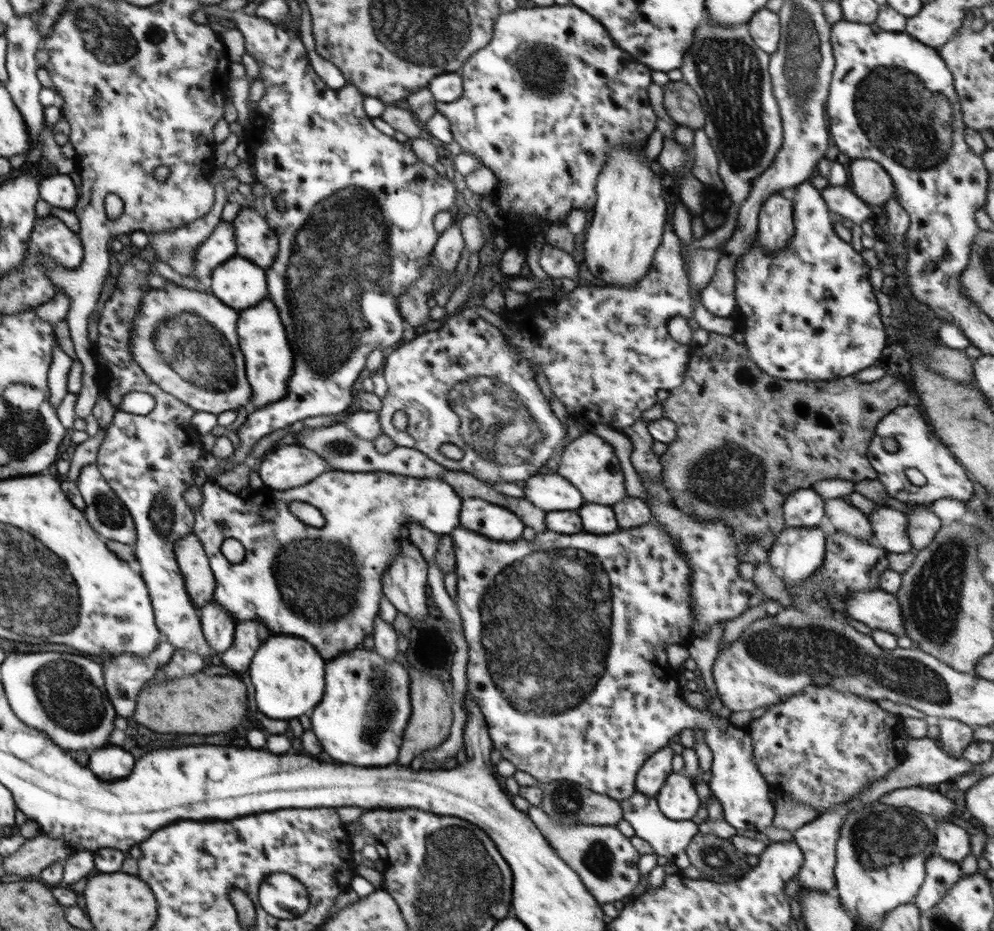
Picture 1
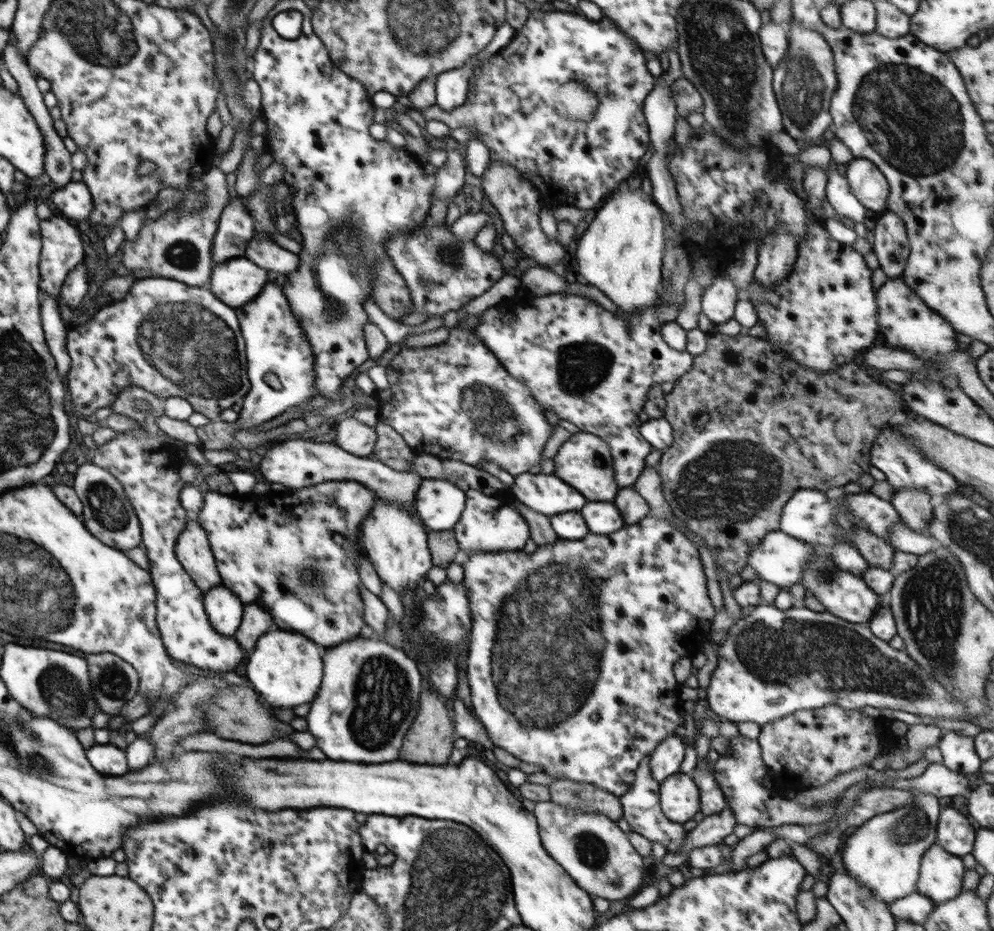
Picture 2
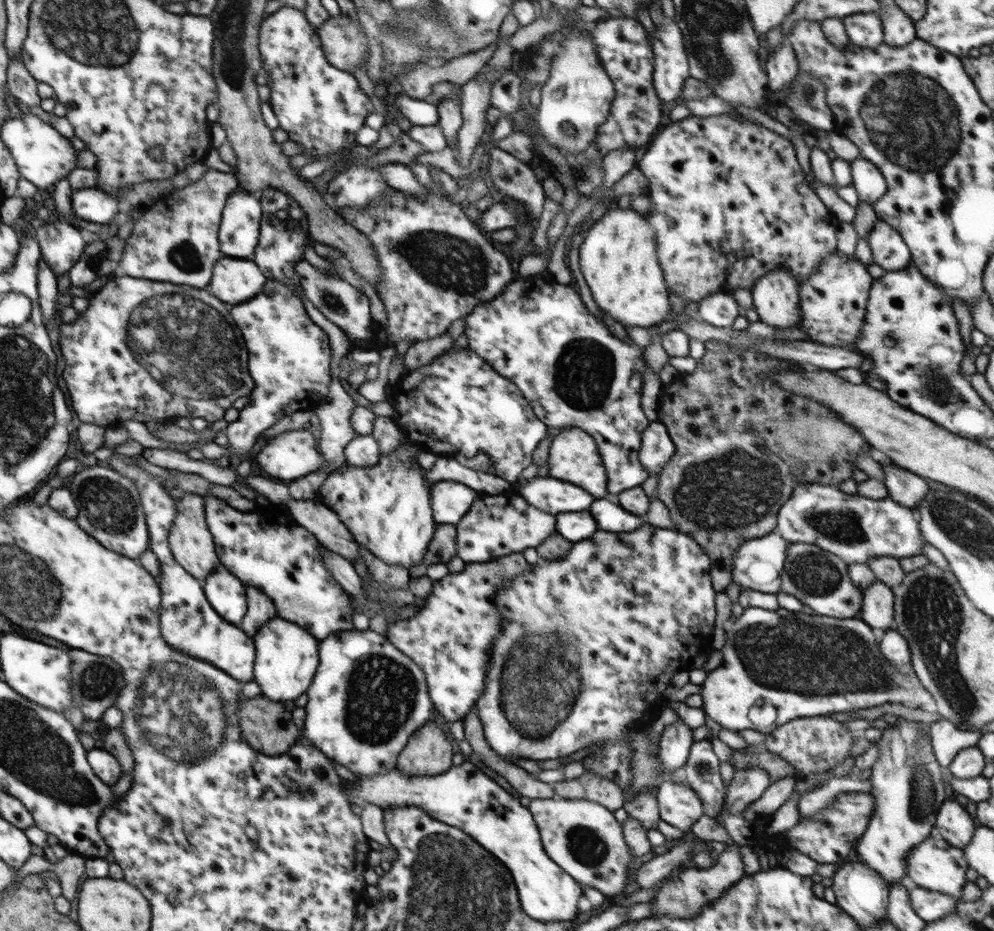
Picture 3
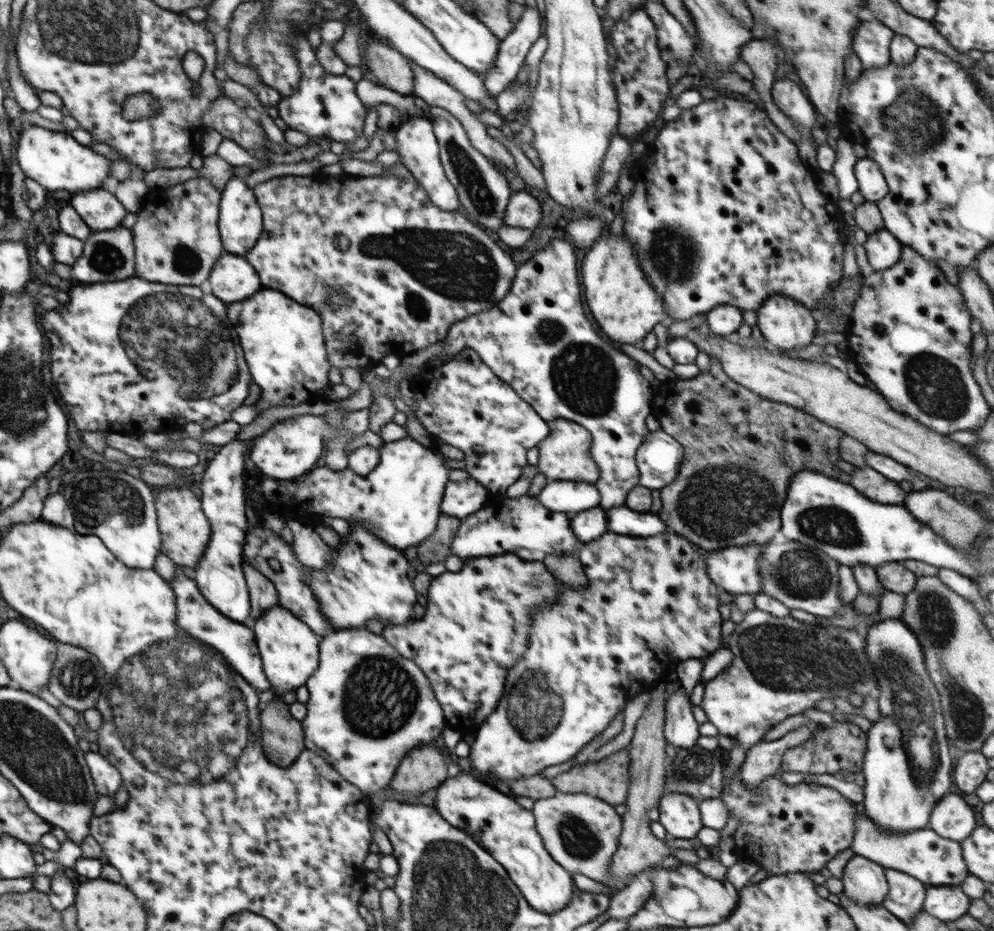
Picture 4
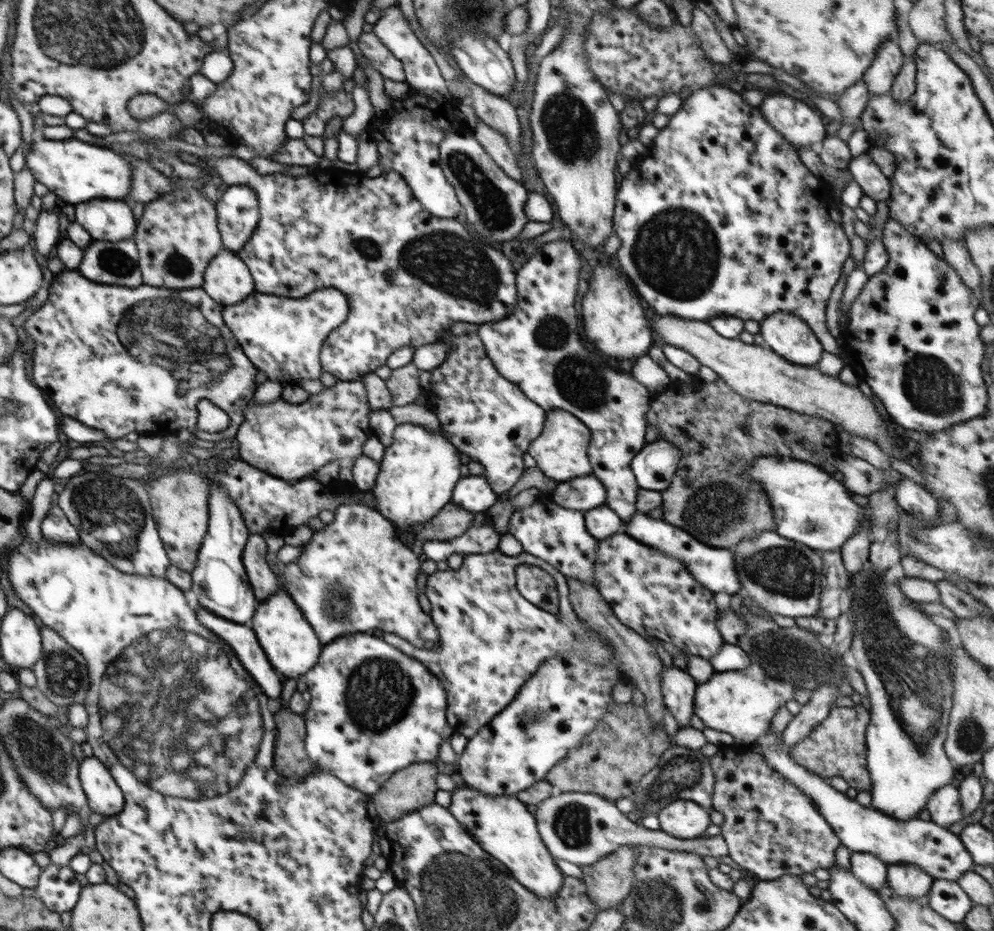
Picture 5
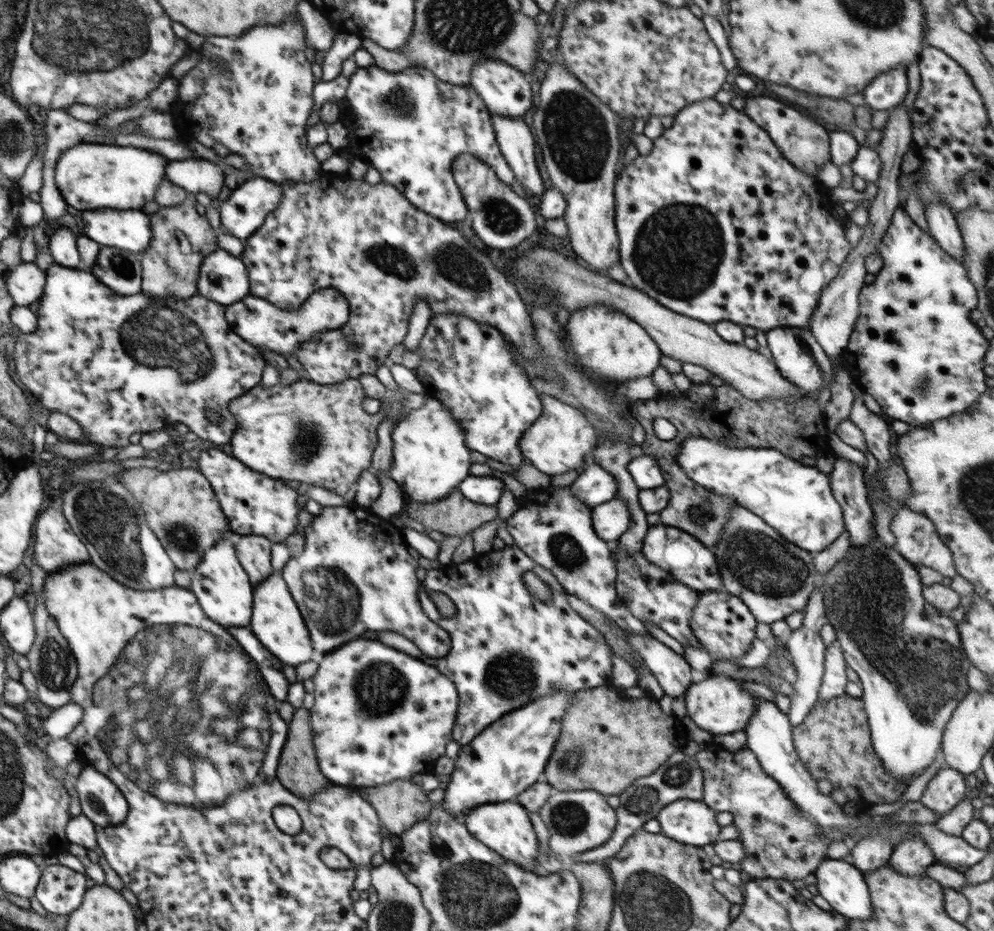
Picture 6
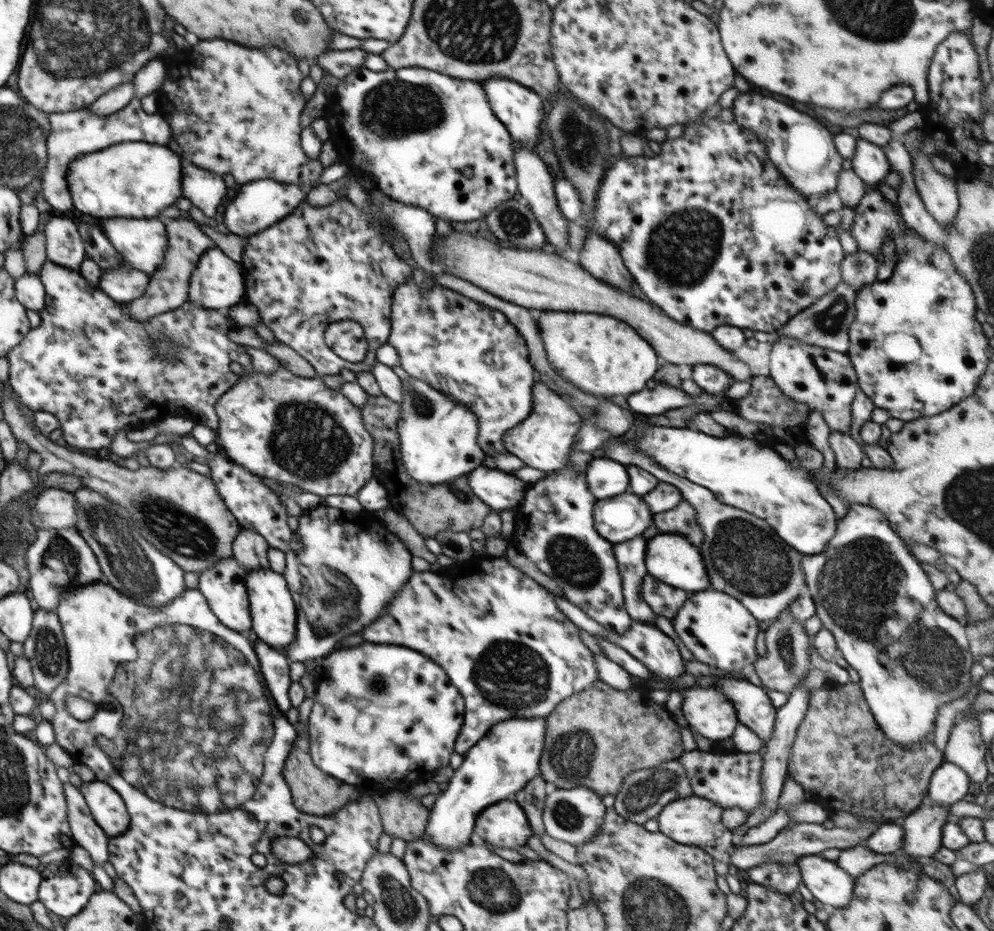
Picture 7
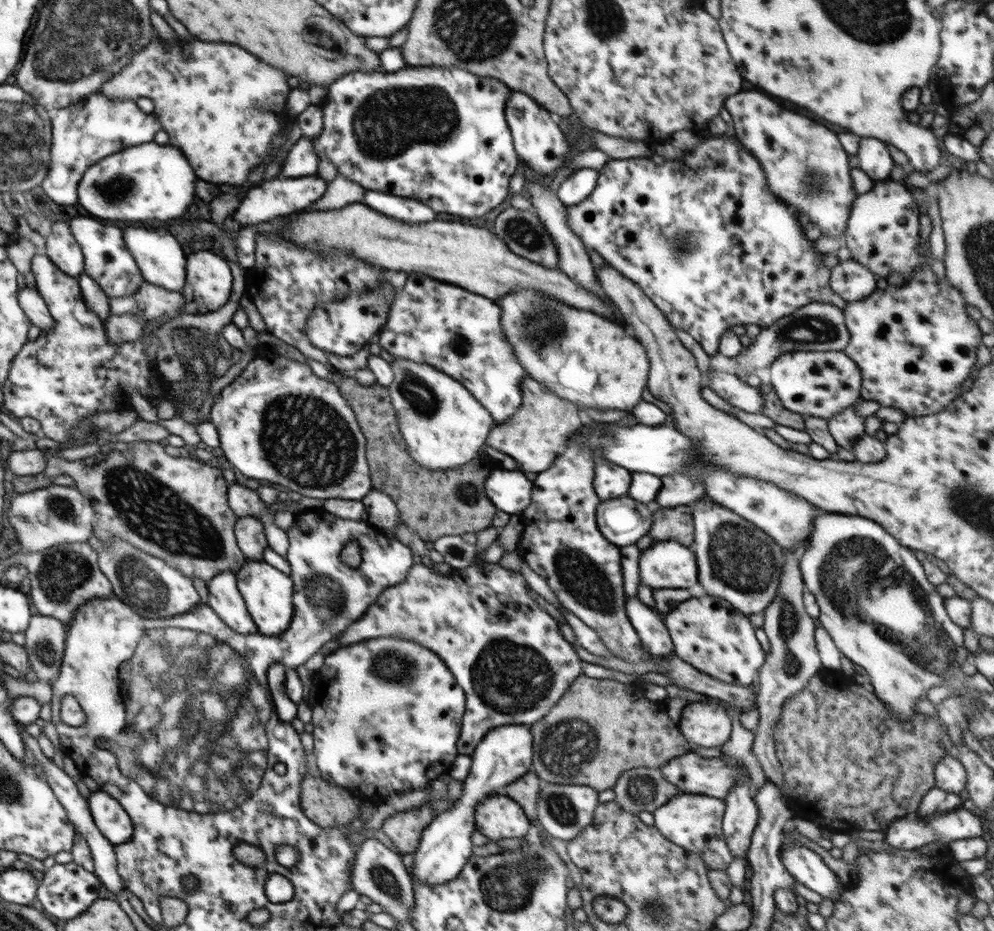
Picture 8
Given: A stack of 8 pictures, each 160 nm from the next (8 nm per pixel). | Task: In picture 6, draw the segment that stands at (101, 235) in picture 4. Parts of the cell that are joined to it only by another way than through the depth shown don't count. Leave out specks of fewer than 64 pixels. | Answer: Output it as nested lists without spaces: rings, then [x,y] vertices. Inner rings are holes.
[[[102,245],[91,273],[120,296],[141,292],[141,255]]]

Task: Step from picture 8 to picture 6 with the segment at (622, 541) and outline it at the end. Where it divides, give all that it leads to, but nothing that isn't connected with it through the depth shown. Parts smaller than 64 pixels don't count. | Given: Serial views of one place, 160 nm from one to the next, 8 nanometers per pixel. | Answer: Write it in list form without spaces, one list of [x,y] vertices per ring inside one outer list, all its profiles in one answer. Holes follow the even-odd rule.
[[[613,498],[610,502],[591,508],[591,517],[596,534],[608,544],[618,541],[628,530],[631,516],[622,498]]]

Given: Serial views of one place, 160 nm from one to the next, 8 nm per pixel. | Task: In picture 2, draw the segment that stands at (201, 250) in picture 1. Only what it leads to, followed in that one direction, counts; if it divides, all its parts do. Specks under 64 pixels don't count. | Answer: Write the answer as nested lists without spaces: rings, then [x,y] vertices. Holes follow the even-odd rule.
[[[241,197],[231,199],[222,211],[213,238],[214,265],[244,257],[246,247],[258,229],[255,218],[243,201]]]

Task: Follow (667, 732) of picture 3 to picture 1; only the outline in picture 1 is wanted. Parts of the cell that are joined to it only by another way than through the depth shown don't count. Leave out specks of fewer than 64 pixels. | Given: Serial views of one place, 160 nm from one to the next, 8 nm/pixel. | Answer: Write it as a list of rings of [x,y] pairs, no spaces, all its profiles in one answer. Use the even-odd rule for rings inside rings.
[[[669,745],[651,754],[638,771],[635,780],[636,790],[655,797],[668,775],[673,772],[672,758],[674,755],[674,750]]]

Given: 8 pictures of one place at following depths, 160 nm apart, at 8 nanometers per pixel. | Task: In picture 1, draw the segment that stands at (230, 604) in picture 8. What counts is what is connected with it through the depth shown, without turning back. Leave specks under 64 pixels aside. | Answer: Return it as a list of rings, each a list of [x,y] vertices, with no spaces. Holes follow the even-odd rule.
[[[270,297],[263,298],[248,310],[239,311],[237,336],[239,348],[246,358],[245,372],[248,374],[247,378],[252,387],[252,402],[249,410],[260,409],[284,399],[287,393],[288,377],[292,376],[294,371],[294,356],[288,344],[281,316],[278,316],[276,305]],[[216,600],[207,602],[199,610],[202,632],[210,648],[220,656],[234,640],[237,621]]]

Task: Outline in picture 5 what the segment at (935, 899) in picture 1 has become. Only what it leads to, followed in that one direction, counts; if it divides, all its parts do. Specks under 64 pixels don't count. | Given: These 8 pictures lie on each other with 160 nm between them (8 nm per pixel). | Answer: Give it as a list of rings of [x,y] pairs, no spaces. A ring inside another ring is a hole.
[[[772,727],[761,734],[755,748],[765,756],[766,762],[777,770],[788,782],[795,784],[804,794],[815,802],[822,817],[828,820],[832,831],[840,838],[840,843],[852,853],[866,852],[874,854],[886,865],[910,864],[923,870],[933,880],[948,880],[956,882],[963,873],[974,866],[972,856],[968,854],[962,844],[958,831],[940,828],[938,824],[919,818],[898,820],[883,815],[876,808],[871,809],[860,805],[846,793],[834,789],[827,779],[810,772],[798,764],[790,754],[790,750],[783,747],[782,734],[774,732]]]

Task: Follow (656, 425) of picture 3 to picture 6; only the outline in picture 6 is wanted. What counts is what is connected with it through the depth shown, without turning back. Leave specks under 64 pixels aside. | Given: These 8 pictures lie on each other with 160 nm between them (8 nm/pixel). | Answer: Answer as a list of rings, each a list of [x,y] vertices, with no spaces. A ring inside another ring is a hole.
[[[637,453],[628,462],[628,472],[632,475],[636,486],[642,490],[660,488],[664,486],[664,472],[660,468],[658,458],[647,453]]]

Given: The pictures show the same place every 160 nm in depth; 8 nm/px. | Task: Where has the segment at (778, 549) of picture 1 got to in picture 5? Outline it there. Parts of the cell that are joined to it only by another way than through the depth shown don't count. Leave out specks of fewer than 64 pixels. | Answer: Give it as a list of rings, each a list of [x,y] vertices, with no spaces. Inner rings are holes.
[[[636,514],[632,517],[632,522],[624,522],[622,532],[635,538],[638,542],[646,546],[656,548],[660,552],[679,560],[690,571],[690,574],[712,592],[726,592],[726,594],[736,594],[741,588],[739,575],[735,574],[735,561],[731,551],[723,547],[711,547],[703,542],[697,541],[691,534],[684,532],[681,528],[674,526],[661,519],[653,519],[648,514]]]

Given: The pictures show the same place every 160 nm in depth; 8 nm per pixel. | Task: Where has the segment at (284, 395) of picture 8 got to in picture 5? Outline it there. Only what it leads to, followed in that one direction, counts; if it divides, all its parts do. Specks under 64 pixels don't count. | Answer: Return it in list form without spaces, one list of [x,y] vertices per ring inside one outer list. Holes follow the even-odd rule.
[[[412,362],[402,368],[392,369],[391,376],[385,380],[385,384],[392,396],[394,407],[417,401],[421,395],[419,377],[422,373],[423,371],[414,367]],[[361,380],[338,381],[334,386],[321,390],[310,396],[303,404],[290,404],[283,398],[270,404],[253,404],[247,406],[244,419],[237,430],[236,440],[239,442],[241,460],[247,462],[258,471],[270,474],[282,480],[301,481],[315,477],[316,473],[333,460],[339,460],[340,465],[352,467],[354,460],[362,456],[362,446],[375,432],[369,425],[371,409],[367,402],[367,390]]]

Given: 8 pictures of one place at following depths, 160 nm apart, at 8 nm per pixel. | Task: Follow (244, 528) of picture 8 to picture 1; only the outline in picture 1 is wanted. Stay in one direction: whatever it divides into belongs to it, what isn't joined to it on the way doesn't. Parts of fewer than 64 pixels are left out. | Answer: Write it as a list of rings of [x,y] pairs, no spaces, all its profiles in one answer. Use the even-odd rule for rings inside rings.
[[[240,621],[236,625],[231,647],[219,656],[218,662],[242,677],[248,673],[248,666],[256,650],[270,636],[272,633],[265,624],[258,621]]]

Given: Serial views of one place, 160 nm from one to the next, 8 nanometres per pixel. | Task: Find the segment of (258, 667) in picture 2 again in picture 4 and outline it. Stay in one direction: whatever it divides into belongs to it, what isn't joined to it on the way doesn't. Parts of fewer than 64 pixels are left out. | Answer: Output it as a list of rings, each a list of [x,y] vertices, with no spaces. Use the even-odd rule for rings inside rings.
[[[272,605],[258,619],[251,623],[252,634],[257,642],[266,678],[270,681],[274,694],[282,696],[289,690],[296,691],[304,686],[308,677],[319,665],[318,636],[306,623],[282,605]]]

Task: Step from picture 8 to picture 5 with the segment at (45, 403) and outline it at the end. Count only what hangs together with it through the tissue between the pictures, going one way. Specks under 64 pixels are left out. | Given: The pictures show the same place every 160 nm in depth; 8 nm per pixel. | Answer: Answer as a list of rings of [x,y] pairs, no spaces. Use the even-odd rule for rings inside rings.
[[[60,267],[49,284],[47,301],[23,322],[20,329],[23,337],[34,342],[32,383],[48,394],[63,415],[101,430],[109,440],[146,433],[164,438],[180,429],[193,432],[203,439],[205,445],[234,439],[244,419],[245,409],[254,399],[257,389],[254,377],[258,370],[226,326],[224,307],[202,287],[170,289],[144,283],[136,288],[110,286],[88,280],[78,270]],[[200,400],[210,400],[228,414],[230,424],[226,430],[199,432]]]

